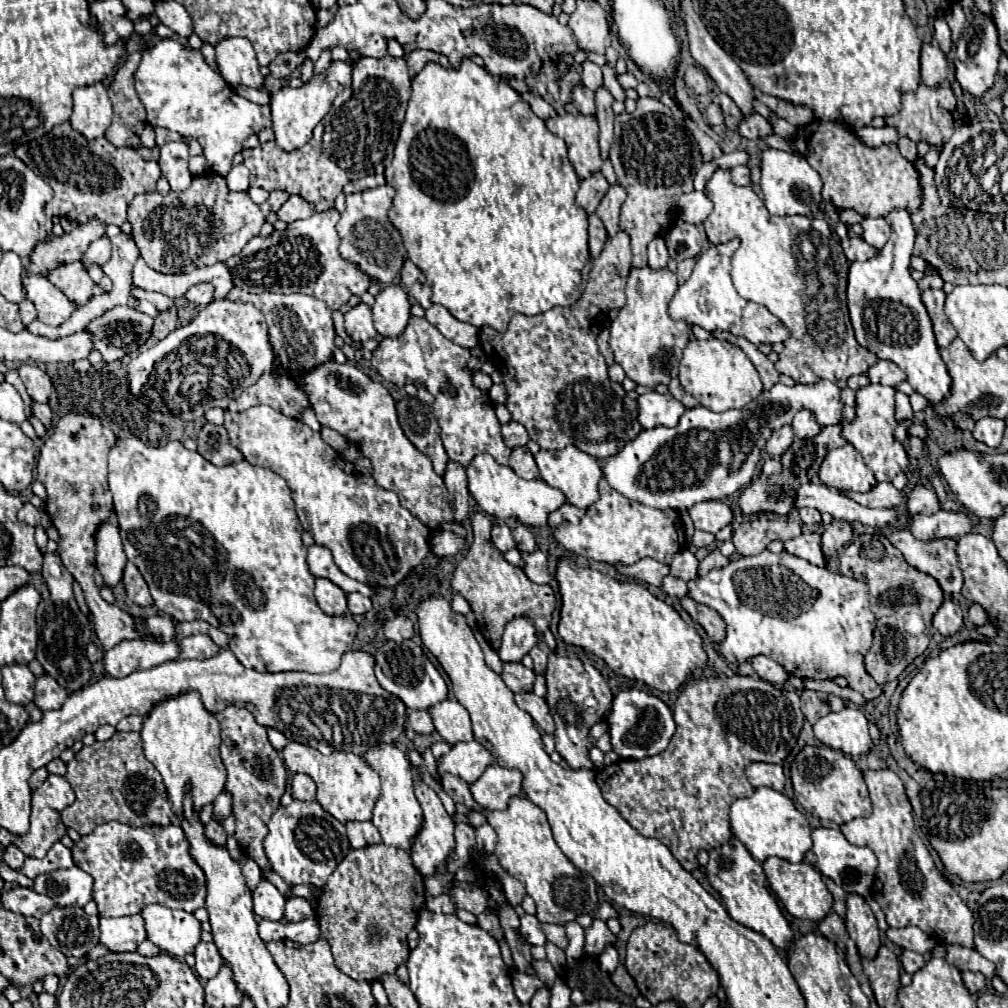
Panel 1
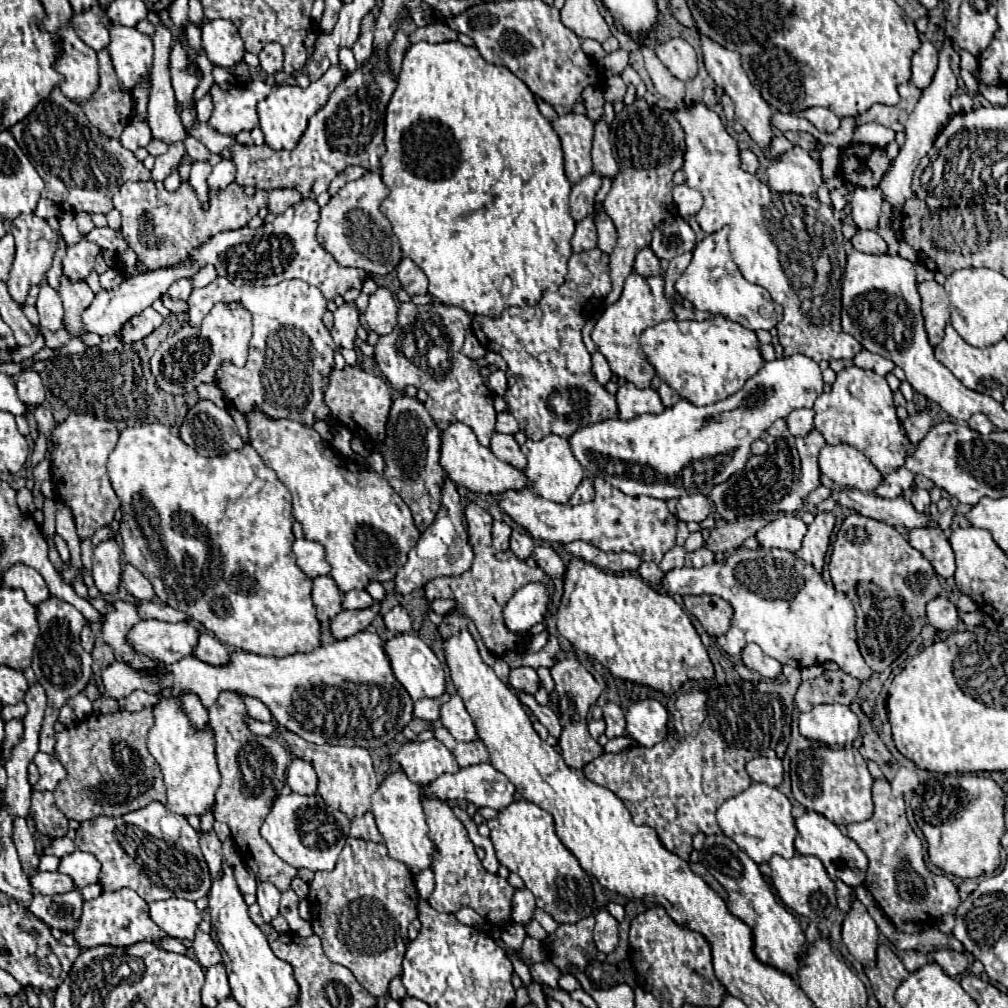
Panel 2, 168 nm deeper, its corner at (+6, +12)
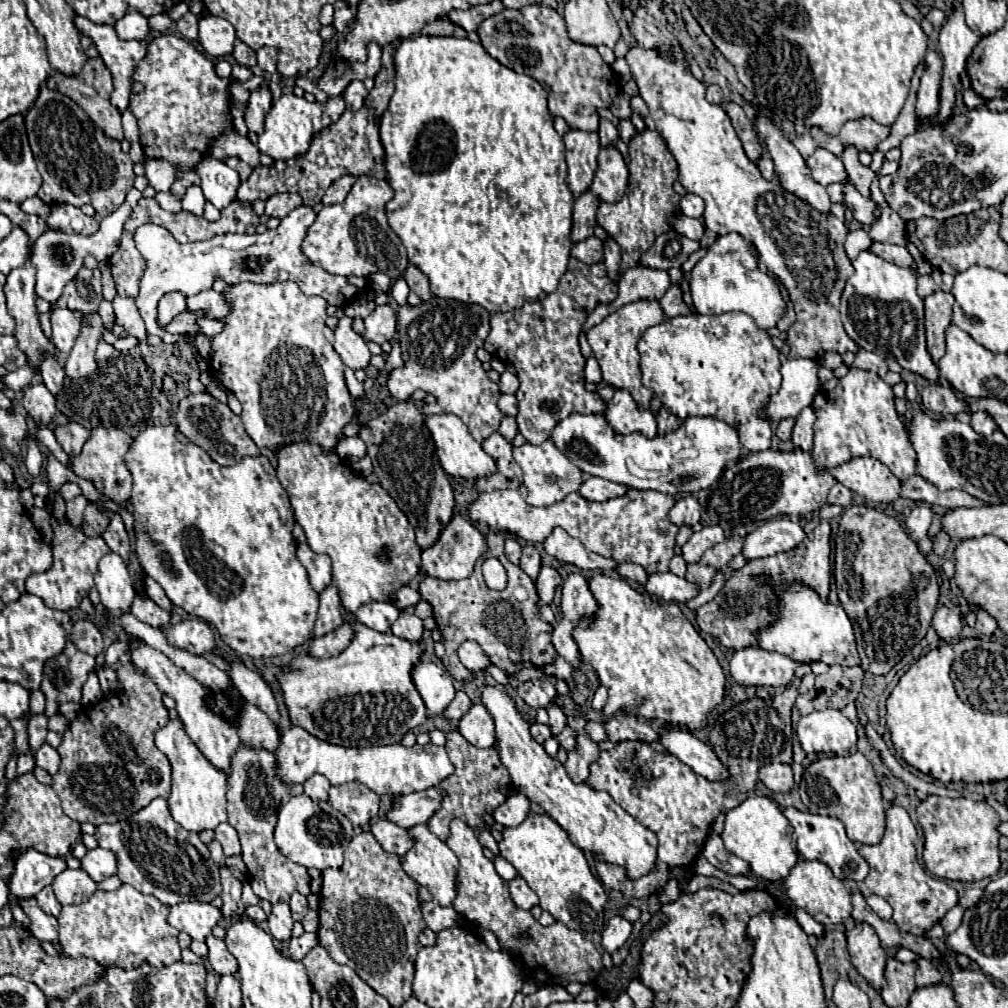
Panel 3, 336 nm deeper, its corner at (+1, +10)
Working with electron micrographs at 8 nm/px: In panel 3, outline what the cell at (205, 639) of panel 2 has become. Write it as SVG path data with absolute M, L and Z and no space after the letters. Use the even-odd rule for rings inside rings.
M231 664L231 672L229 678L233 680L233 684L239 688L241 696L249 702L255 704L259 710L263 710L269 720L275 724L275 728L279 728L279 720L281 720L281 710L277 706L275 696L271 694L271 688L261 680L261 676L257 676L255 672L251 672L249 668L245 668L243 664Z

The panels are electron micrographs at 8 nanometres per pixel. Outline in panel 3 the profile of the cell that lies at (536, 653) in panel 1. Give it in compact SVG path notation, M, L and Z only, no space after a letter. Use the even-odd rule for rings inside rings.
M551 702L551 706L547 708L549 712L549 728L551 728L551 736L557 738L561 734L561 730L567 726L567 716L563 714L563 710L559 708L557 702Z

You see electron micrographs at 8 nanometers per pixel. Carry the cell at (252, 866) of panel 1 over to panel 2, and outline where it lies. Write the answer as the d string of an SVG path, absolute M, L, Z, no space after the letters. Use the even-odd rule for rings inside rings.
M242 862L234 866L234 876L236 876L238 888L244 894L254 894L256 892L256 878L254 878L254 874L250 874L250 870Z

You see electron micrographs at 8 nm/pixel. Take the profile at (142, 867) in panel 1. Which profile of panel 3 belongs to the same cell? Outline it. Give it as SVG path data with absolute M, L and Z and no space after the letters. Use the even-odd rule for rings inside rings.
M155 798L127 822L101 824L95 838L101 848L109 848L117 854L117 876L123 884L131 884L139 892L151 894L167 906L189 900L211 902L221 894L219 868L211 862L209 848L197 834L187 832L173 820L165 798Z

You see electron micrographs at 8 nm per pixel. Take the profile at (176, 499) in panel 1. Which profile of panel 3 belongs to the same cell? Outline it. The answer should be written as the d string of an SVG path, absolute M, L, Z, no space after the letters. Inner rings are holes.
M151 426L145 432L141 432L127 456L125 456L125 464L129 468L129 472L133 474L133 516L135 516L135 552L139 558L141 568L145 570L147 576L151 576L153 580L157 580L161 584L161 588L165 590L165 594L169 596L169 600L175 606L181 606L185 612L195 614L197 618L205 620L207 624L211 624L213 628L217 628L221 640L235 650L239 656L251 656L251 658L269 658L269 656L281 656L289 650L293 650L299 644L309 642L311 636L311 628L315 624L315 616L317 616L317 608L319 608L319 594L311 588L309 578L307 578L307 570L301 566L301 562L295 556L295 538L293 538L293 524L295 524L295 516L293 516L293 508L289 502L287 492L283 490L283 486L279 484L275 470L271 468L269 460L265 456L247 456L243 458L239 464L235 466L219 466L215 460L211 460L211 456L195 446L195 444L181 444L177 440L177 426Z

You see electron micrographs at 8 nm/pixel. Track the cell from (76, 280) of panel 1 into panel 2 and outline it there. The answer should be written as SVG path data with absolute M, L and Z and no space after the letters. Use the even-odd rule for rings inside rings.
M60 276L60 286L58 286L58 296L64 304L66 310L66 326L70 328L72 334L80 334L82 332L82 322L80 322L80 314L82 310L86 310L86 306L90 306L94 292L90 290L90 286L84 280L78 280L76 284L68 278L68 276Z

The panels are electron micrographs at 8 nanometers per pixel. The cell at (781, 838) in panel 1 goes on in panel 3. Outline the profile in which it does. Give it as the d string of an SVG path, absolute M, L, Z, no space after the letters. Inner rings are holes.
M749 796L737 808L727 812L725 830L721 838L725 842L725 848L737 858L745 860L755 876L775 882L785 878L799 860L791 834L793 834L791 824L787 824L787 818L783 816L781 808L771 798Z

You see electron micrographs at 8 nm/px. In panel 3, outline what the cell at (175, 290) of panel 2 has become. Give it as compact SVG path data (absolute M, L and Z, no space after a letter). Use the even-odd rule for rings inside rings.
M171 292L167 296L163 296L159 300L159 308L157 308L157 322L159 326L167 326L177 314L183 312L183 308L187 308L187 302L185 302L185 296L179 294L179 292Z

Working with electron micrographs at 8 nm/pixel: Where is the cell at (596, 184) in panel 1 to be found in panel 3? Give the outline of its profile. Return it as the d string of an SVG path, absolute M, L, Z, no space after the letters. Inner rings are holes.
M589 190L575 200L573 228L571 228L571 242L573 244L577 244L577 242L581 242L593 234L597 208L599 208L599 200Z

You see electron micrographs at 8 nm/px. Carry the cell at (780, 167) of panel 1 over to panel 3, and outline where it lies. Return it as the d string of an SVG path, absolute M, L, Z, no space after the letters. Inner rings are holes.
M817 148L815 154L807 158L807 164L811 168L813 180L819 182L821 186L827 186L831 182L845 182L847 180L847 172L845 172L845 166L843 166L841 158L835 156L833 152L825 150L825 148Z

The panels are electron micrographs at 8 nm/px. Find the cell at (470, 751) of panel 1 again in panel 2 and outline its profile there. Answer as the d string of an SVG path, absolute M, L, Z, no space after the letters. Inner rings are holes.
M436 738L428 742L408 742L404 744L394 760L406 772L406 776L416 784L430 784L446 772L458 772L460 766L452 750L448 750Z

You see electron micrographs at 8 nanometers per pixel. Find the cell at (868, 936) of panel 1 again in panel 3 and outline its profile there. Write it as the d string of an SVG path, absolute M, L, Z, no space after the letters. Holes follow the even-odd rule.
M855 924L851 930L847 930L847 950L851 964L869 982L869 986L873 986L877 992L883 990L887 986L883 976L887 954L869 924Z

